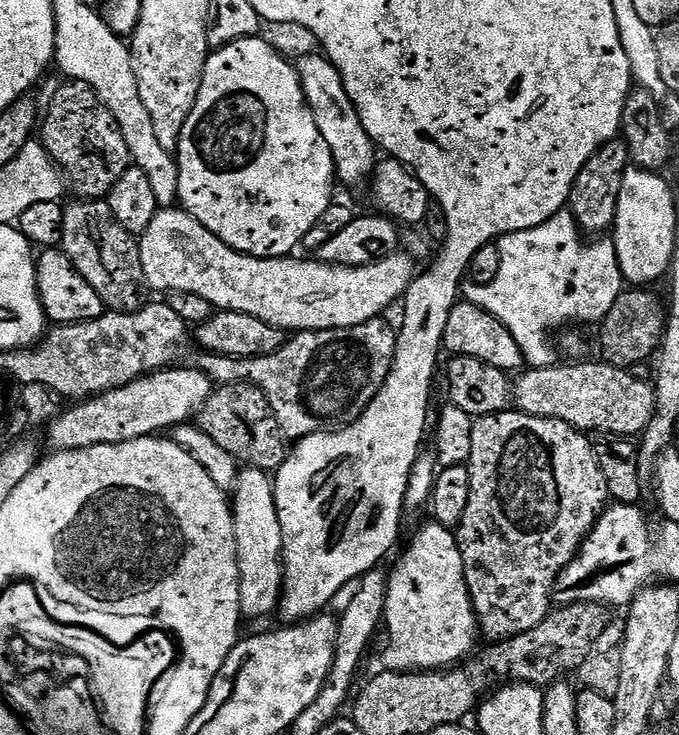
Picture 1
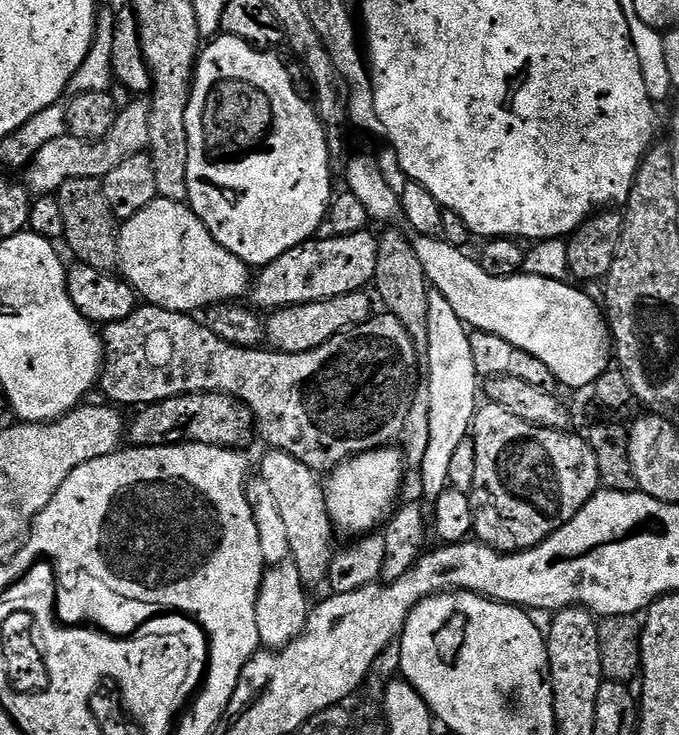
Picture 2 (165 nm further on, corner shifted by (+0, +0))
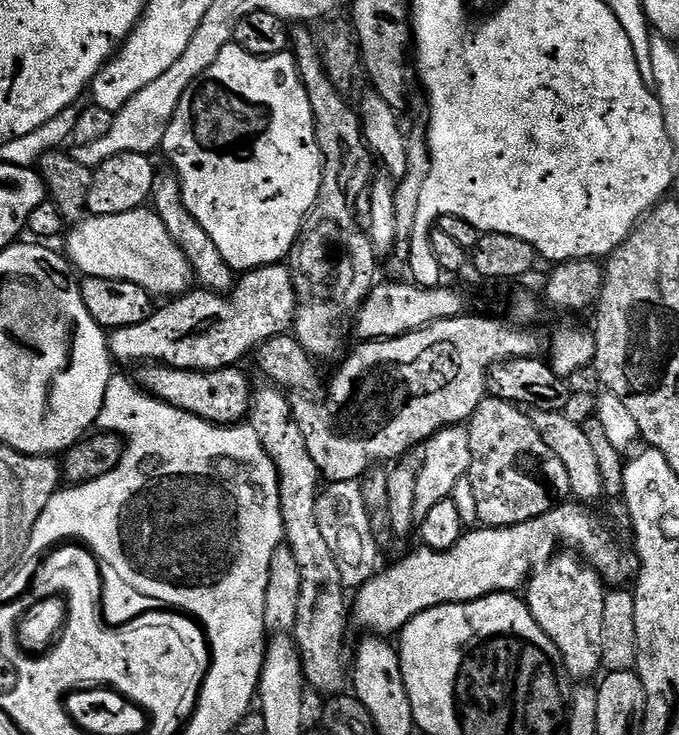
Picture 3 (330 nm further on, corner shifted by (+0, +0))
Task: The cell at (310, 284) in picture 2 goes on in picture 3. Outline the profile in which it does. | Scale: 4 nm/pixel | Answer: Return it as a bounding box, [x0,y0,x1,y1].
[108,263,298,372]

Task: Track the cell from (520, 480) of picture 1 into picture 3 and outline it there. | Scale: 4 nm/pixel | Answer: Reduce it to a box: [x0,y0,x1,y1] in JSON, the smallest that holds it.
[467,398,572,528]

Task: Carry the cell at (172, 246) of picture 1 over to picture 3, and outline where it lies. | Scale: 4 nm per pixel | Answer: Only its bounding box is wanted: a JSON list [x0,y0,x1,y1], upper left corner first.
[66,207,193,298]

